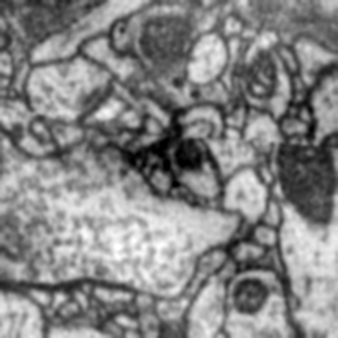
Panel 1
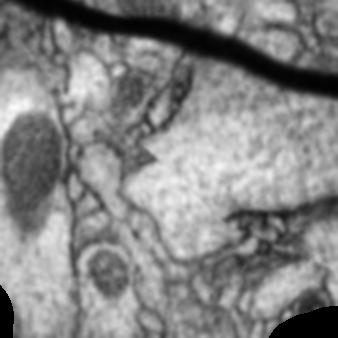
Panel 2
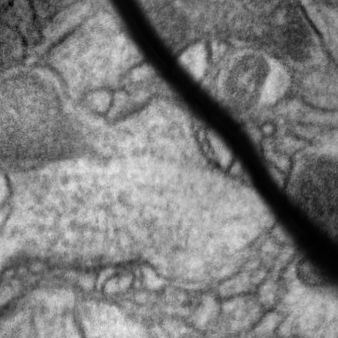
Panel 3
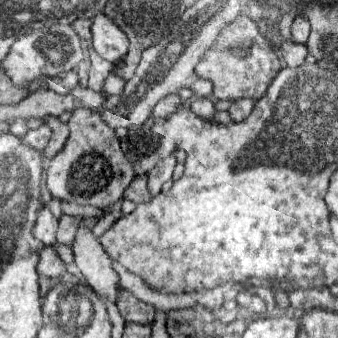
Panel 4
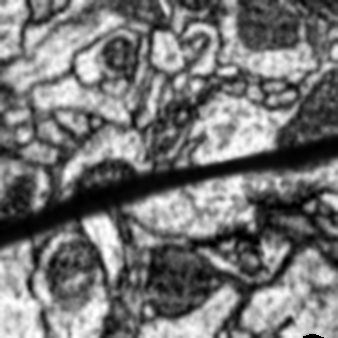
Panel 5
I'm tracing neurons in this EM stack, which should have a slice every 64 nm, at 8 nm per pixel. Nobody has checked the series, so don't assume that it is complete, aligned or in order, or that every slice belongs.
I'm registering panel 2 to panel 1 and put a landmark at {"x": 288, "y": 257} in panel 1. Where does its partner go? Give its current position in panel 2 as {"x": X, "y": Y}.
{"x": 64, "y": 234}

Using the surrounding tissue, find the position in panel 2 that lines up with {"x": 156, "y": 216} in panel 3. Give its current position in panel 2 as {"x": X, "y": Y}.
{"x": 222, "y": 169}

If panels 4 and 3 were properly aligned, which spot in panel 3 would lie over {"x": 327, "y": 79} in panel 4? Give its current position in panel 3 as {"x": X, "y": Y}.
{"x": 3, "y": 78}

